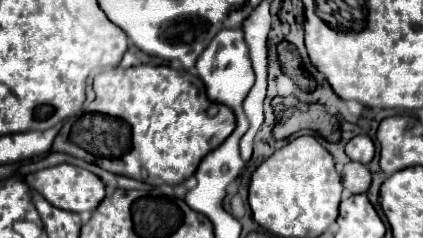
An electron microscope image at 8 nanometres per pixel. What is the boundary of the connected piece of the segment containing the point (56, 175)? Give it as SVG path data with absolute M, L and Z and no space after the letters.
M58 164L52 168L44 168L40 172L28 174L26 182L30 188L40 192L50 204L54 204L60 210L68 210L68 212L92 212L106 196L104 182L96 174L84 168L72 166L72 164Z

